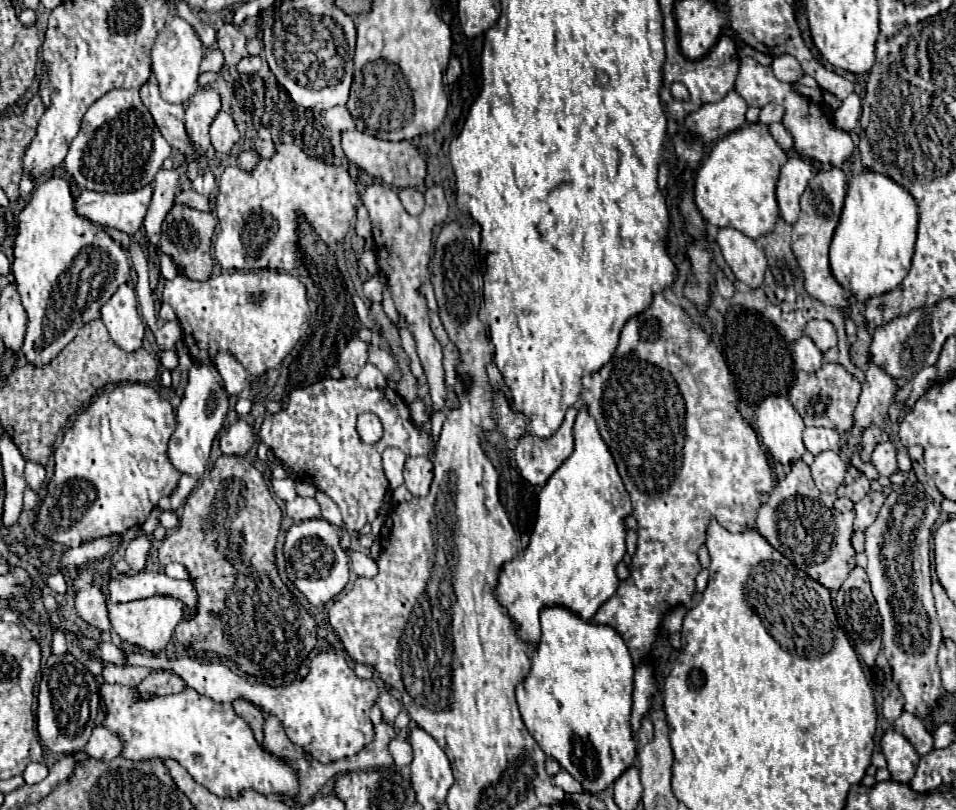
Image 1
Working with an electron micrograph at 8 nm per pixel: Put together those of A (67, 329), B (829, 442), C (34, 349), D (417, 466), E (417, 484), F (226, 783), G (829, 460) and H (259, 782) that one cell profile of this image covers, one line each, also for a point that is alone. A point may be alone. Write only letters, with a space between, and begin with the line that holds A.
A C
B
D E
F H
G

